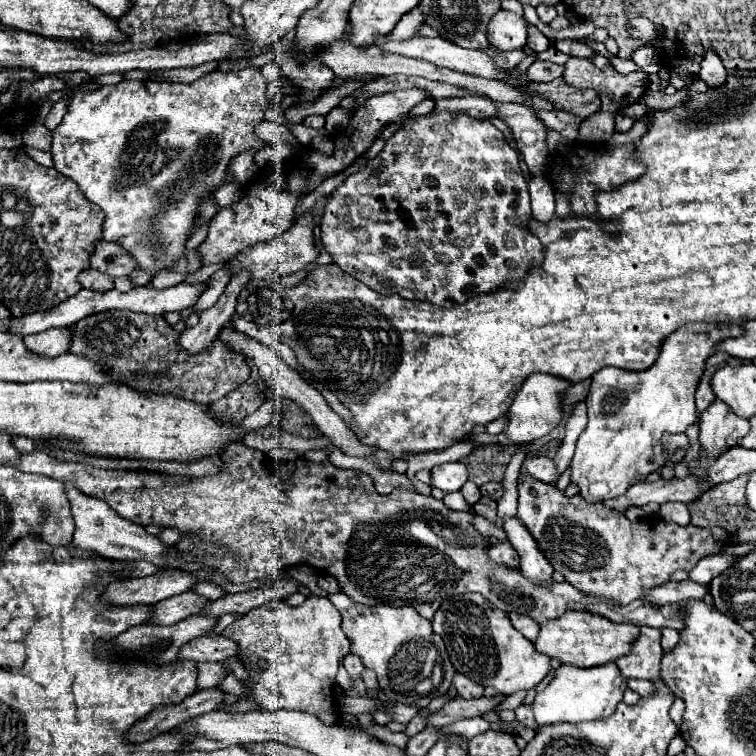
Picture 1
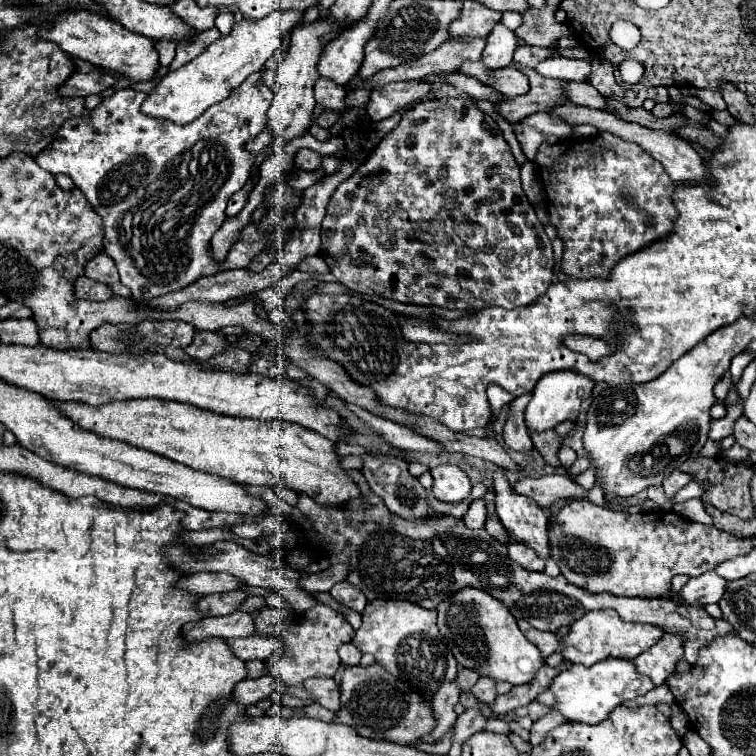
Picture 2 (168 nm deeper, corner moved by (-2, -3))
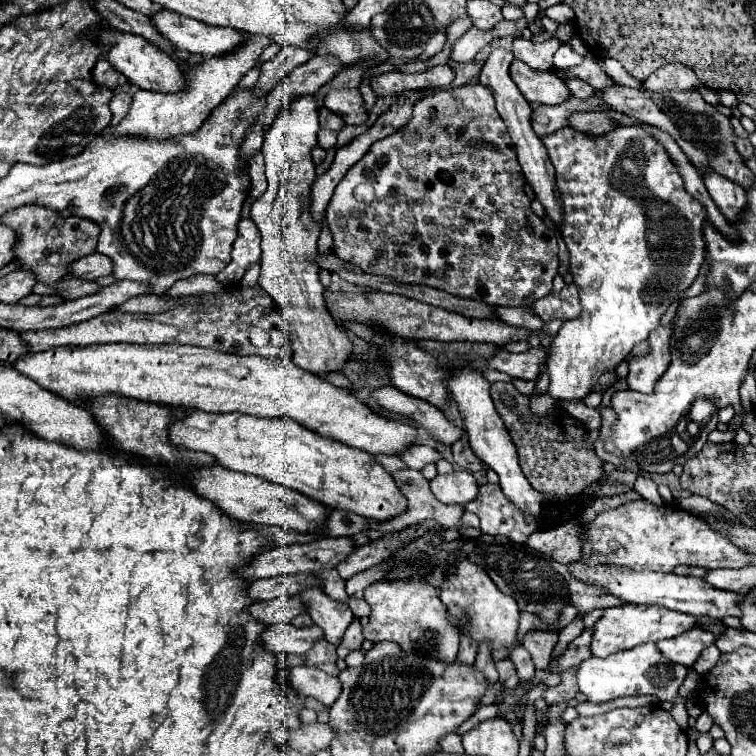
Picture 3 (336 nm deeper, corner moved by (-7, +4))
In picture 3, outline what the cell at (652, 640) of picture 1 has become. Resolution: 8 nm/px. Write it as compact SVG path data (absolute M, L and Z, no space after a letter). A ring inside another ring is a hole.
M696 626L688 632L684 632L682 636L674 636L670 640L658 642L658 648L668 660L678 662L678 664L686 664L690 668L696 662L696 658L700 656L700 652L706 646L712 646L714 642L716 642L714 632Z

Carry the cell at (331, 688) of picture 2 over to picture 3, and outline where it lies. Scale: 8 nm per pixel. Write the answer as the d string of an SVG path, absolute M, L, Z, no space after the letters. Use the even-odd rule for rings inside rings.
M310 666L292 668L288 674L288 680L296 692L300 692L304 696L312 696L318 702L322 702L324 706L332 706L342 692L338 678L326 674L318 668L310 668Z

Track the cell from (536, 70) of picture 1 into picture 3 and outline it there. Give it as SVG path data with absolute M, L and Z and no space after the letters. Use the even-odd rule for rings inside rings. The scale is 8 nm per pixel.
M562 44L562 46L556 50L556 54L554 54L554 66L558 66L558 68L572 68L572 66L576 66L576 64L580 64L580 62L582 62L582 56L576 54L576 52L570 48L570 44Z

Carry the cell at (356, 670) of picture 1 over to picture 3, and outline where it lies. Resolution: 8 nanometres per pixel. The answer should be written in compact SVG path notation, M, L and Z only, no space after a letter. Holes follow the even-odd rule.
M354 618L352 624L348 626L348 630L346 630L346 636L344 636L344 640L342 640L342 646L338 646L338 658L344 660L352 650L360 650L362 640L364 640L364 636L362 636L360 620Z

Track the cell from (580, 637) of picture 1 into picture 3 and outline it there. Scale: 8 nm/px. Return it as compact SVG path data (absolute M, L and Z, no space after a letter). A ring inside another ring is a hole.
M620 604L614 608L606 608L604 616L596 622L594 626L594 636L592 636L592 656L606 658L618 650L630 650L638 644L644 642L658 642L664 638L674 638L690 628L696 626L694 616L674 612L656 604L648 606L636 606L636 604Z

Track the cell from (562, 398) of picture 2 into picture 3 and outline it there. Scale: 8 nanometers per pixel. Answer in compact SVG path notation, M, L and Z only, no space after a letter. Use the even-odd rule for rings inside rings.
M622 126L622 128L616 128L614 132L608 132L602 136L590 136L590 134L578 132L574 128L562 128L560 132L554 132L552 136L542 138L542 142L544 142L546 150L550 152L550 162L556 168L558 190L562 192L562 196L560 196L564 202L562 238L566 238L566 246L570 252L570 274L574 276L574 284L580 292L580 304L582 304L580 316L574 320L566 320L562 324L558 336L552 340L550 356L548 356L548 372L546 372L550 376L548 394L554 400L578 400L578 398L584 398L586 394L590 394L594 390L594 386L598 384L598 378L604 372L618 366L626 358L626 354L632 350L634 344L646 340L646 336L654 328L660 326L660 320L666 314L666 310L670 308L670 304L674 304L690 288L690 284L698 276L698 270L706 258L706 242L702 240L702 224L706 222L706 210L698 200L694 200L684 190L682 176L674 168L674 162L670 160L670 154L666 152L666 148L662 148L662 144L658 144L658 140L654 140L654 136L650 136L650 132L646 132L642 126Z

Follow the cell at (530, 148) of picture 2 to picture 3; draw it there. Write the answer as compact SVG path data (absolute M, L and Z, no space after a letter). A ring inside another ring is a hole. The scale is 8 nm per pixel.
M584 112L584 114L576 114L570 118L570 126L586 132L586 134L602 134L608 130L614 130L618 124L604 112Z

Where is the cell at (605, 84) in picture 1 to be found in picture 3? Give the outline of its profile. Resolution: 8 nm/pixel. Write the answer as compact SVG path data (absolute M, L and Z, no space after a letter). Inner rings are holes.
M666 64L658 68L646 82L646 90L692 90L692 88L702 88L702 82L690 68L680 66L680 64Z

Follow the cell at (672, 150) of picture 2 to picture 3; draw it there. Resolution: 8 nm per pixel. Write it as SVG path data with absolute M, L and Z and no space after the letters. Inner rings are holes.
M706 174L704 184L712 200L728 220L738 220L738 216L742 216L742 208L746 208L744 188L738 188L738 184L726 180L720 174Z

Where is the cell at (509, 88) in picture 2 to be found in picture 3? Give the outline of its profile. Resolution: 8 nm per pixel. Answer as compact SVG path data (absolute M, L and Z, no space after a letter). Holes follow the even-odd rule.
M512 60L510 76L514 78L514 82L518 84L520 92L526 96L528 102L554 106L570 98L568 86L558 76L554 76L554 72L532 70L524 62Z

